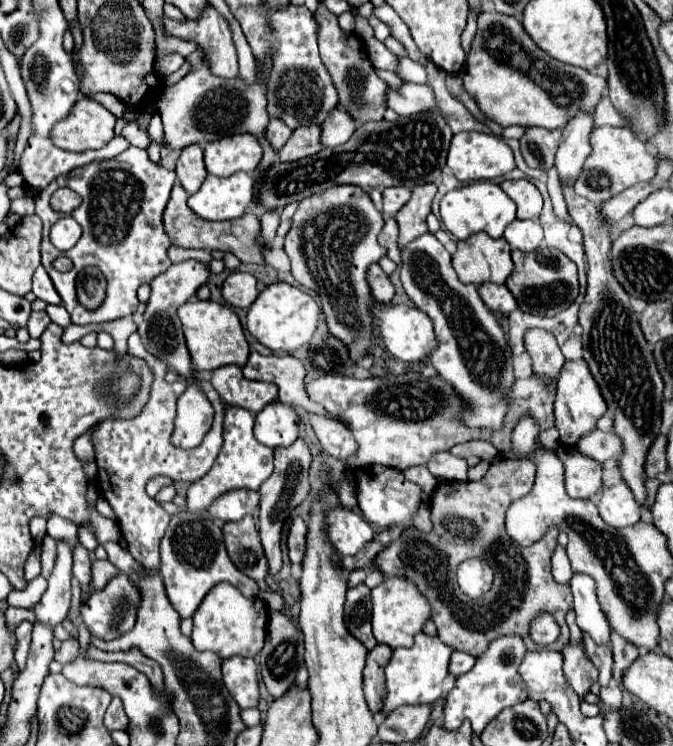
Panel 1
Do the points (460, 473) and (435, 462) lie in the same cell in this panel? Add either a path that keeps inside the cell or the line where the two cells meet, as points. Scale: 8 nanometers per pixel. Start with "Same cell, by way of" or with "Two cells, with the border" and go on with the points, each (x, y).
Same cell, by way of (447, 468)

